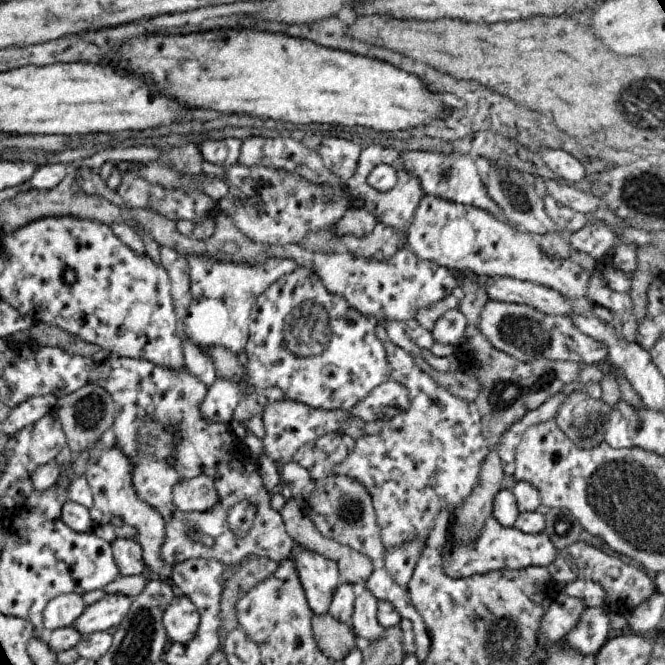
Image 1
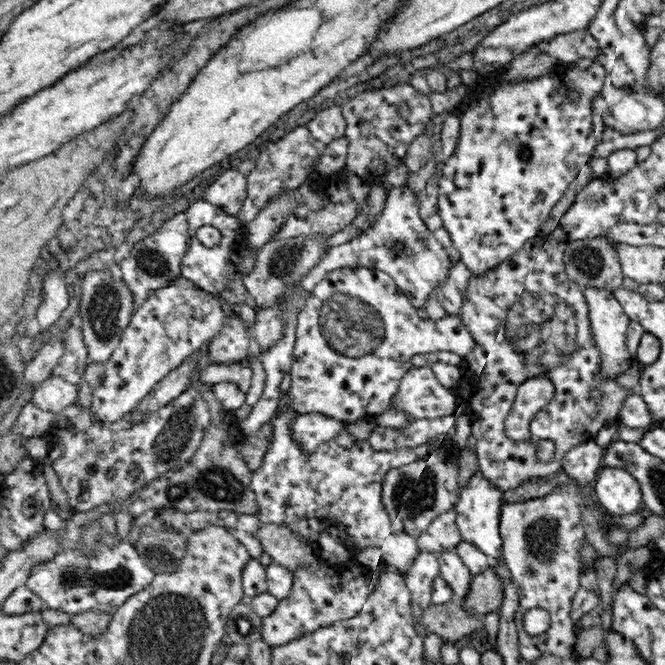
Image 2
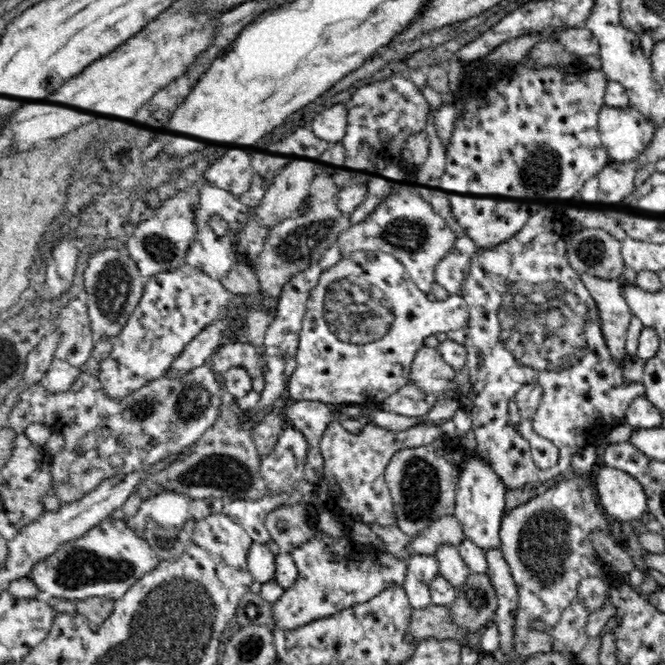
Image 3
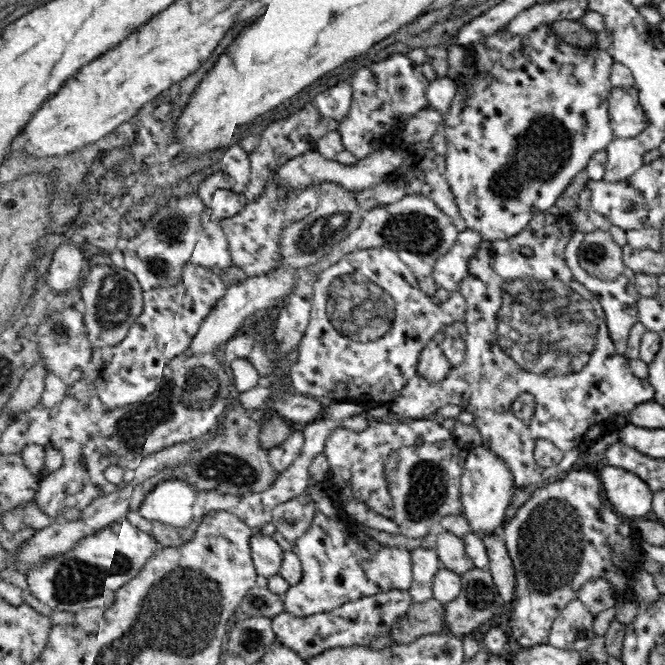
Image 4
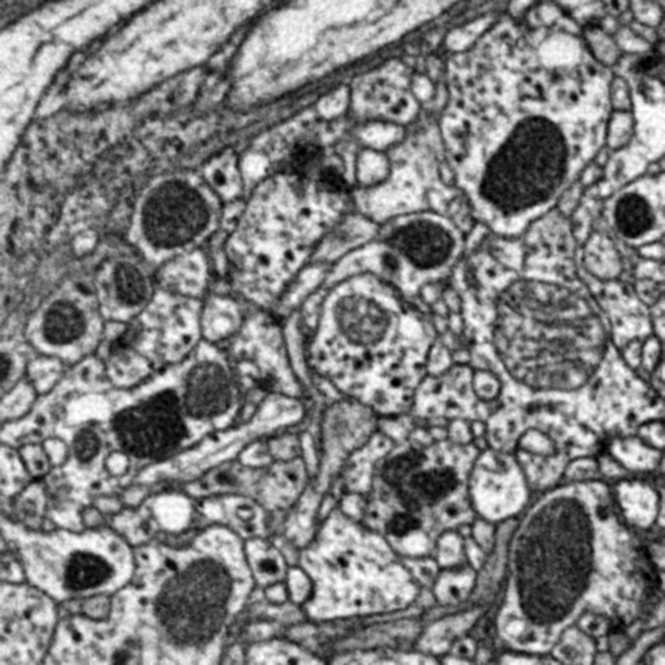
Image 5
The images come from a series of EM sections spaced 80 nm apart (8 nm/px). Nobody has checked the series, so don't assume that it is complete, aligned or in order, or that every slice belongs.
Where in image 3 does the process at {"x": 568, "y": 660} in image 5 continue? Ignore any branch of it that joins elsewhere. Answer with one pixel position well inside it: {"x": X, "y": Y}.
{"x": 570, "y": 638}

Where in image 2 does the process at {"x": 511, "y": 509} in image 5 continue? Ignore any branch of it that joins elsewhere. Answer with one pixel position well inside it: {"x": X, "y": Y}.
{"x": 480, "y": 509}

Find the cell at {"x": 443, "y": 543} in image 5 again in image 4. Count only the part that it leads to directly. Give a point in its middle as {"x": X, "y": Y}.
{"x": 452, "y": 549}

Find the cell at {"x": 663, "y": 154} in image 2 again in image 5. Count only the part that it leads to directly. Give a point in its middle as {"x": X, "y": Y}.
{"x": 640, "y": 213}

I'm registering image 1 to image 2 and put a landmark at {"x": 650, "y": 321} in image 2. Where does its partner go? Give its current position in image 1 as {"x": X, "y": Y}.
{"x": 63, "y": 496}

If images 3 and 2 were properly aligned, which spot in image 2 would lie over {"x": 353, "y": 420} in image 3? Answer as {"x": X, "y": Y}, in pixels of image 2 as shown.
{"x": 349, "y": 436}

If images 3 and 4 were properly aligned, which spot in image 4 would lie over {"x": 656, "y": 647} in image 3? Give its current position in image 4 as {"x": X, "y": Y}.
{"x": 658, "y": 640}

